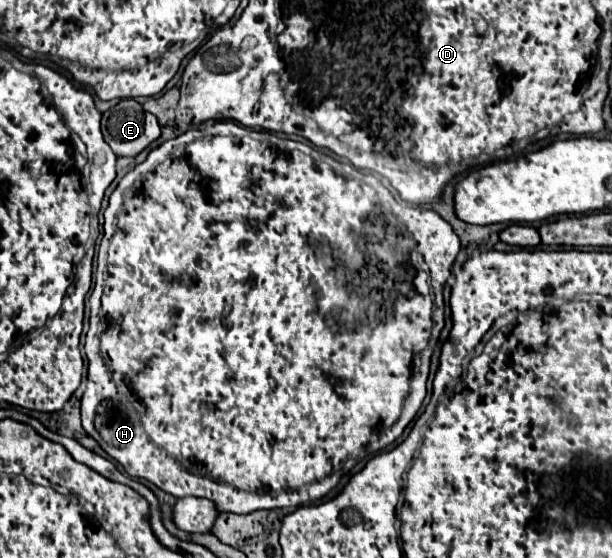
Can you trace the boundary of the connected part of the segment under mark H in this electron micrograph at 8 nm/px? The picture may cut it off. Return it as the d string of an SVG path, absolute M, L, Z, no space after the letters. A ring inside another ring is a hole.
M216 122L212 128L188 130L154 148L142 164L132 168L120 180L118 188L111 194L104 212L104 234L97 254L96 285L89 298L90 329L84 348L88 356L88 382L82 396L84 430L108 456L120 462L130 476L146 478L176 498L198 496L214 500L218 510L236 514L312 504L338 484L334 476L344 472L350 462L356 464L360 458L376 454L404 432L427 393L430 359L425 354L428 348L433 350L439 343L445 325L443 288L460 252L460 240L452 226L434 210L402 200L398 190L384 176L372 170L360 170L342 156L336 162L300 142L274 140L272 146L270 140L254 140L244 132L250 130L234 122ZM232 134L244 136L236 138ZM394 206L410 206L410 210L406 208L406 214L396 214ZM384 244L390 244L394 250L384 252ZM388 278L396 278L396 282L392 284Z

